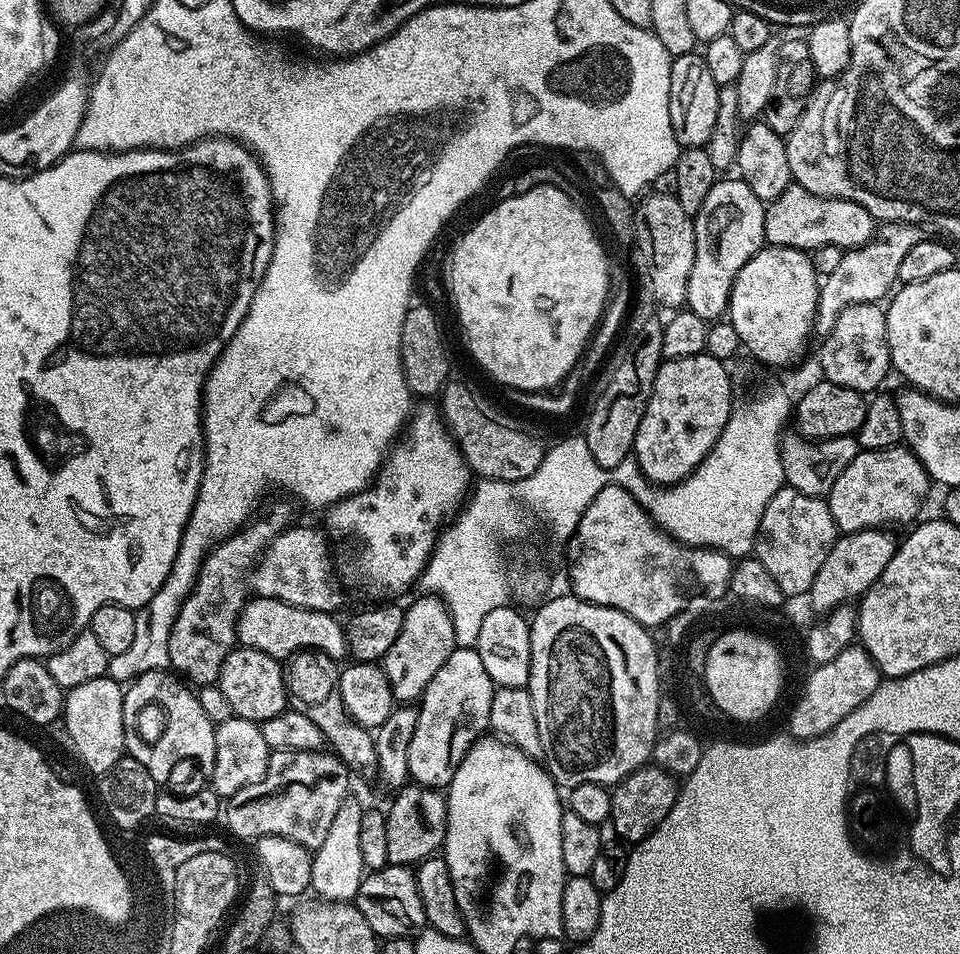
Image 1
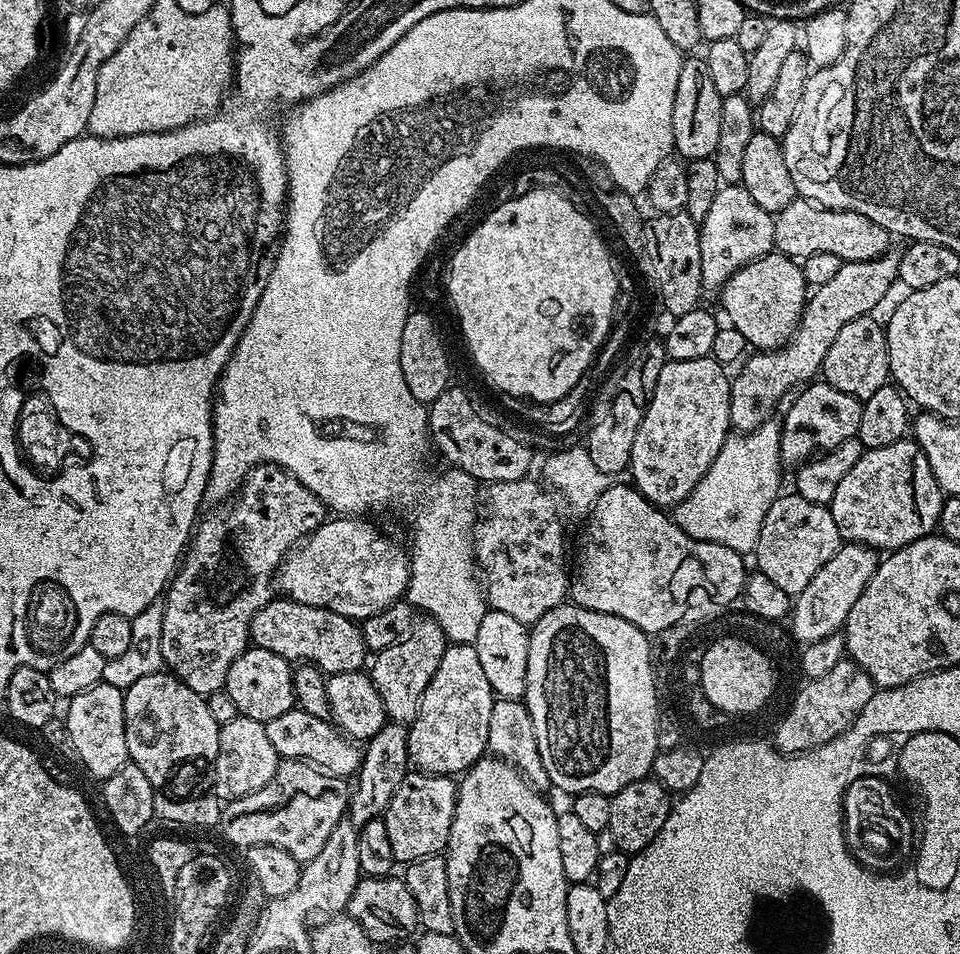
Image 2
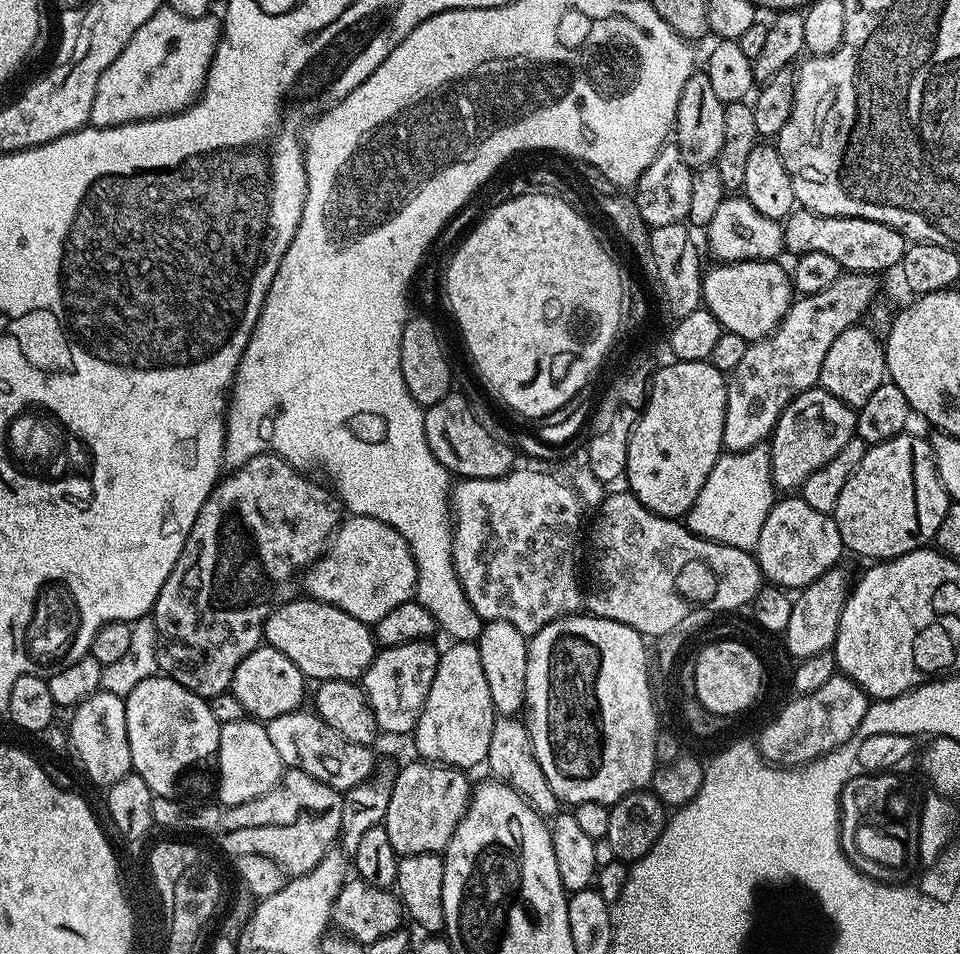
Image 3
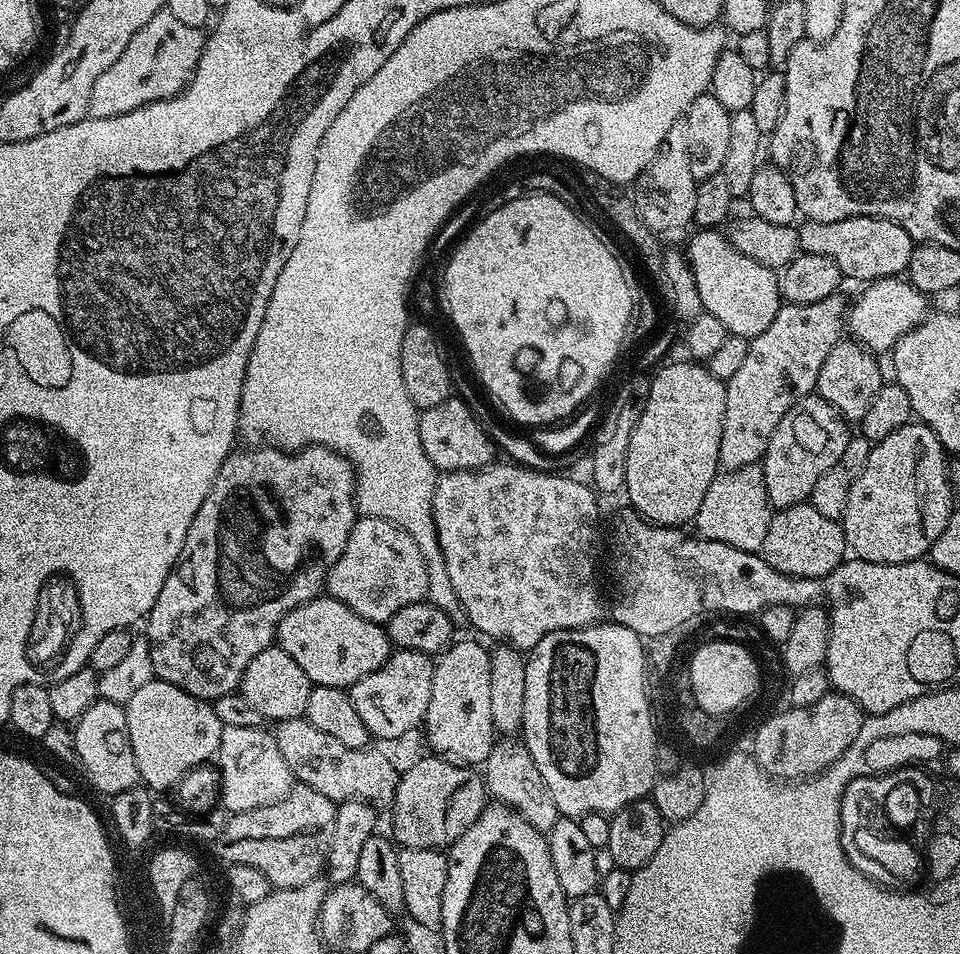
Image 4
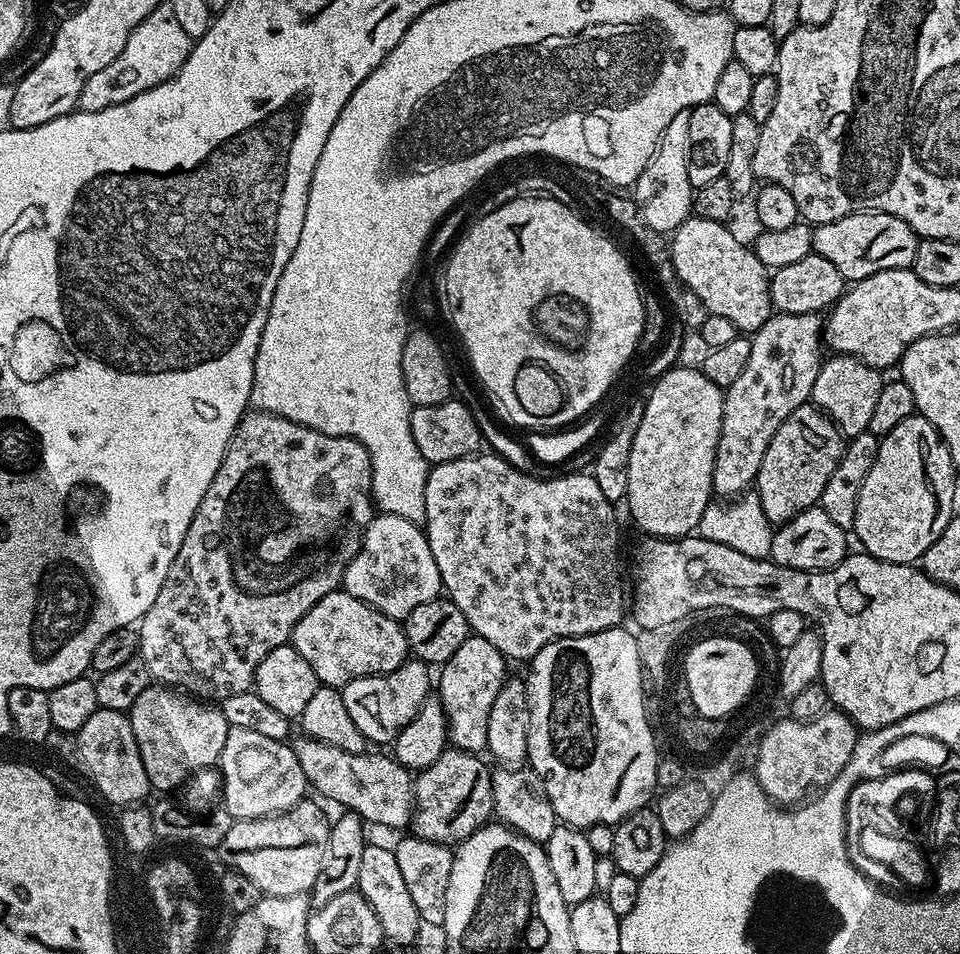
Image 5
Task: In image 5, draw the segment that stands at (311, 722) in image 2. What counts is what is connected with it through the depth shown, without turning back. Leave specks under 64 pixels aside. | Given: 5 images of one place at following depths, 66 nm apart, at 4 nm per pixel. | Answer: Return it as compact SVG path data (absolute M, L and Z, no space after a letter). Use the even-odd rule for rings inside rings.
M300 738L300 741L295 741L294 747L298 766L302 766L302 774L306 774L309 785L317 788L326 799L341 804L341 809L357 812L360 819L369 825L404 829L411 825L414 776L399 760L391 755L379 756L371 750L338 750L336 746L311 738Z

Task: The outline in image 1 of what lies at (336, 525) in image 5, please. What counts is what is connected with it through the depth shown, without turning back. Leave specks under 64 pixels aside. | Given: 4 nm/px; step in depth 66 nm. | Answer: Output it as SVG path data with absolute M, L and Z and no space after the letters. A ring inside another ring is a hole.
M276 504L265 516L257 515L233 536L220 541L202 562L192 592L182 602L178 618L174 618L174 630L170 630L170 665L189 685L219 681L226 654L238 644L236 623L250 599L252 570L272 539L292 523L291 510L284 504Z

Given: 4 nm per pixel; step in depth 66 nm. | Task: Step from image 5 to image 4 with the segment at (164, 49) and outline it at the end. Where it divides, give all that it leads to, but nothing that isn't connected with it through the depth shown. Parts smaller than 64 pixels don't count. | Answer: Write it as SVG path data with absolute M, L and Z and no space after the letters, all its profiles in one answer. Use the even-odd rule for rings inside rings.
M167 10L154 14L154 18L150 18L150 22L130 38L130 46L122 50L122 58L118 58L118 62L114 62L110 70L105 70L98 82L94 82L94 90L90 90L88 116L93 120L110 118L155 100L177 96L196 73L196 63L204 49L205 39L201 29L185 26Z

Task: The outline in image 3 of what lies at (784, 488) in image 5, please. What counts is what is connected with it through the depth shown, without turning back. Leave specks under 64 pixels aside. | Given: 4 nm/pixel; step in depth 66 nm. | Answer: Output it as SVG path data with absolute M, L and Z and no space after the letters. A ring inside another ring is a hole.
M822 387L804 391L788 404L770 437L772 482L777 489L798 490L822 466L826 466L856 436L855 409Z

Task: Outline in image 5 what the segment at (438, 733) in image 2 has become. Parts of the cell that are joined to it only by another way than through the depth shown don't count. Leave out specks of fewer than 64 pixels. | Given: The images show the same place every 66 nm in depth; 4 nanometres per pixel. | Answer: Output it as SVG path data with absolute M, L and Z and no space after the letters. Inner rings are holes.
M469 634L466 642L454 650L454 655L439 669L440 693L438 699L444 707L444 717L448 720L448 739L462 752L483 753L488 746L486 722L490 718L490 706L502 690L506 673L506 657L486 638Z

